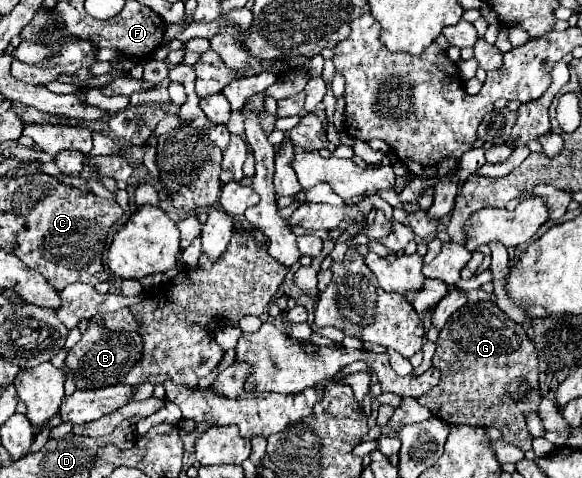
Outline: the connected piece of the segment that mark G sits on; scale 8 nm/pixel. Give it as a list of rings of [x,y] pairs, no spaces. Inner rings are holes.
[[[470,301],[450,315],[440,337],[436,339],[436,353],[432,365],[440,369],[442,379],[438,387],[418,399],[420,405],[428,407],[434,417],[446,421],[448,425],[478,425],[496,427],[506,443],[516,445],[522,451],[532,449],[532,437],[526,429],[526,413],[538,411],[540,391],[538,391],[538,353],[534,341],[526,335],[524,327],[512,321],[500,307],[490,301]]]

